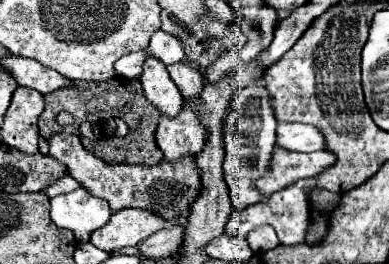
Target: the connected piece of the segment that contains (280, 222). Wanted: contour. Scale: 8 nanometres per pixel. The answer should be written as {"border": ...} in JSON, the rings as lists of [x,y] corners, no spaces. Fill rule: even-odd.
{"border":[[[299,182],[299,188],[297,184],[293,184],[291,188],[285,188],[283,192],[277,192],[275,196],[271,196],[271,200],[259,204],[259,208],[255,210],[233,210],[229,222],[227,222],[227,236],[247,236],[253,228],[261,226],[261,224],[271,224],[279,236],[279,242],[283,246],[295,246],[295,244],[303,244],[305,242],[305,236],[307,236],[307,230],[309,230],[309,224],[311,224],[311,202],[309,202],[309,194],[311,194],[313,186],[309,188],[307,182]]]}

